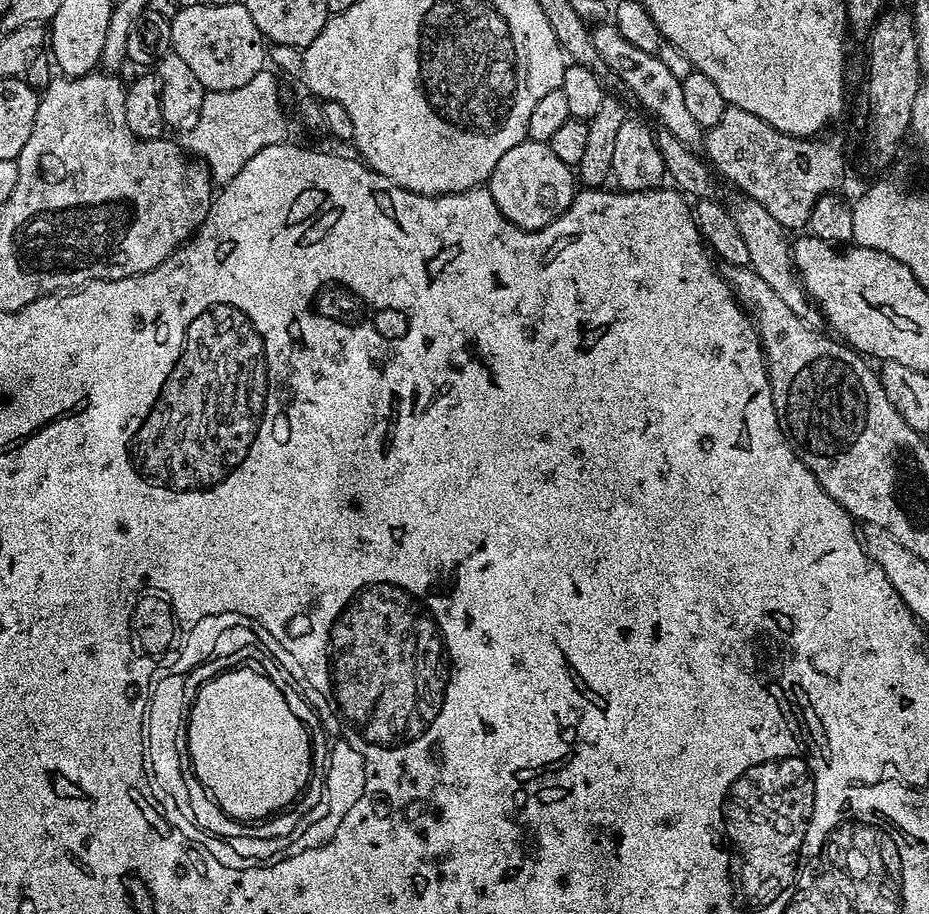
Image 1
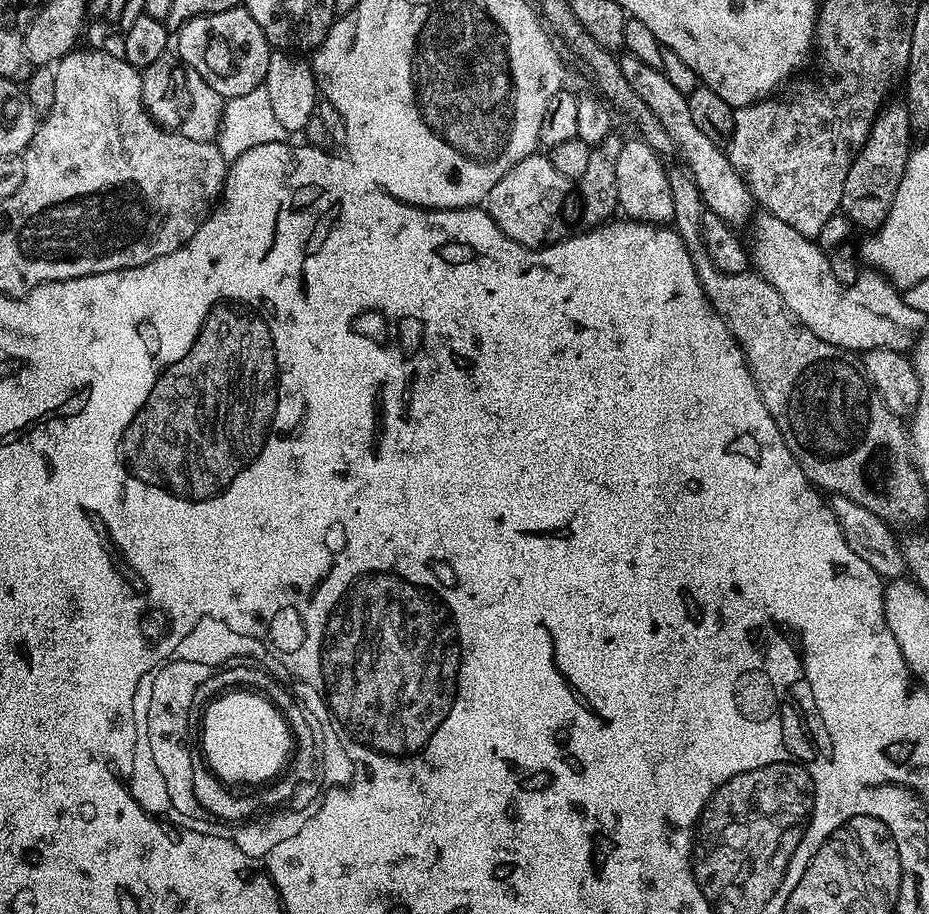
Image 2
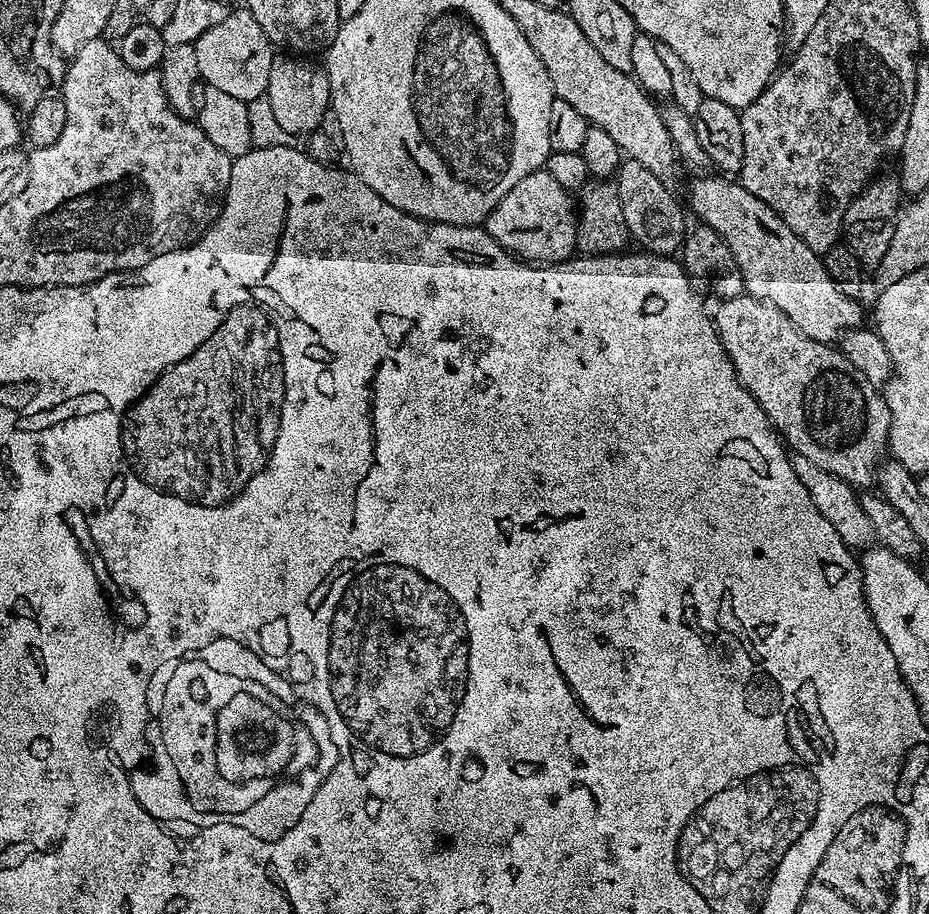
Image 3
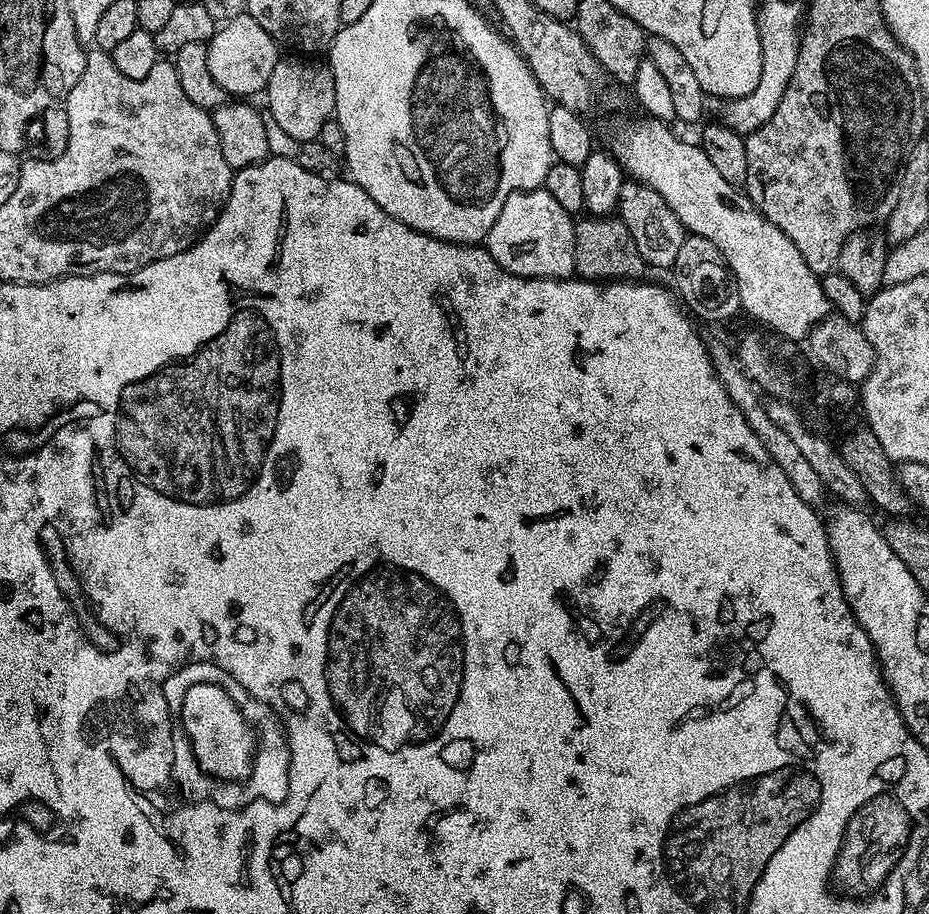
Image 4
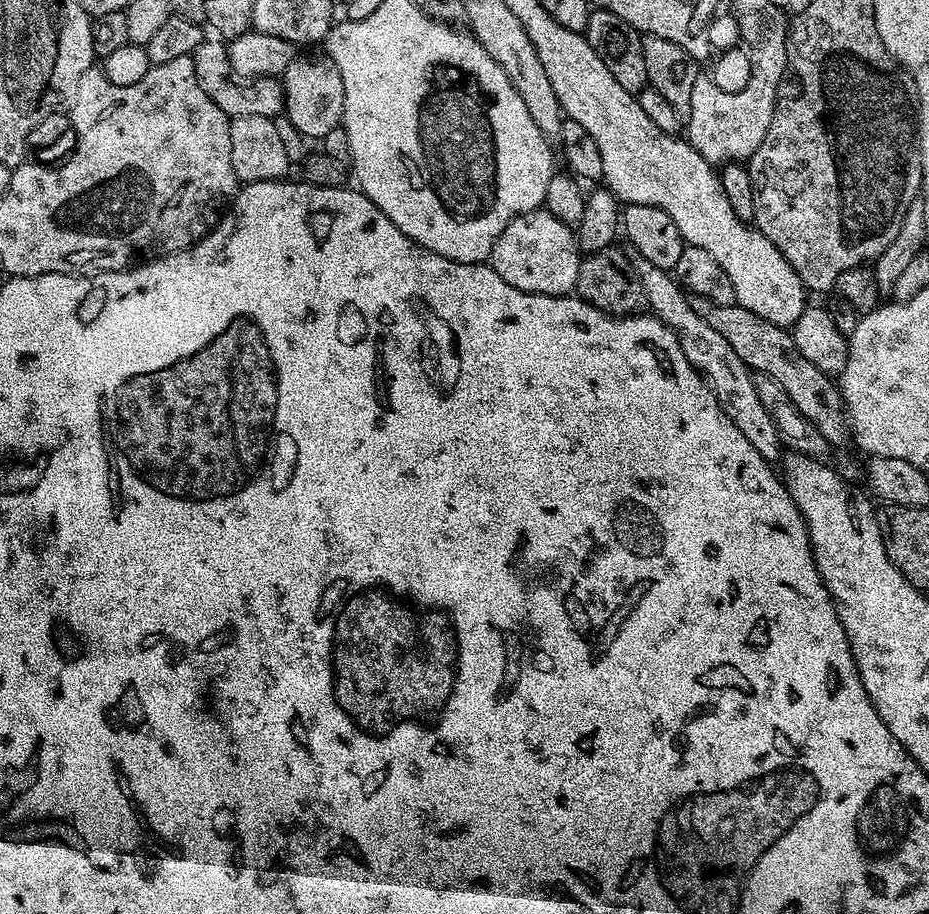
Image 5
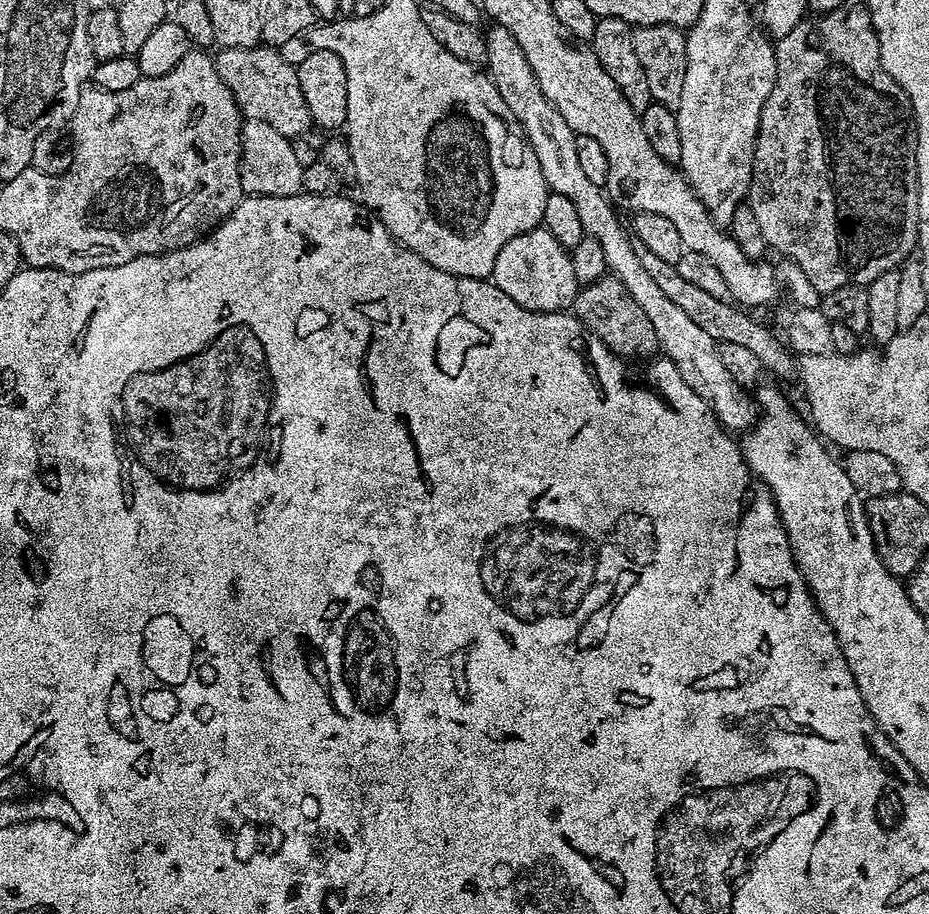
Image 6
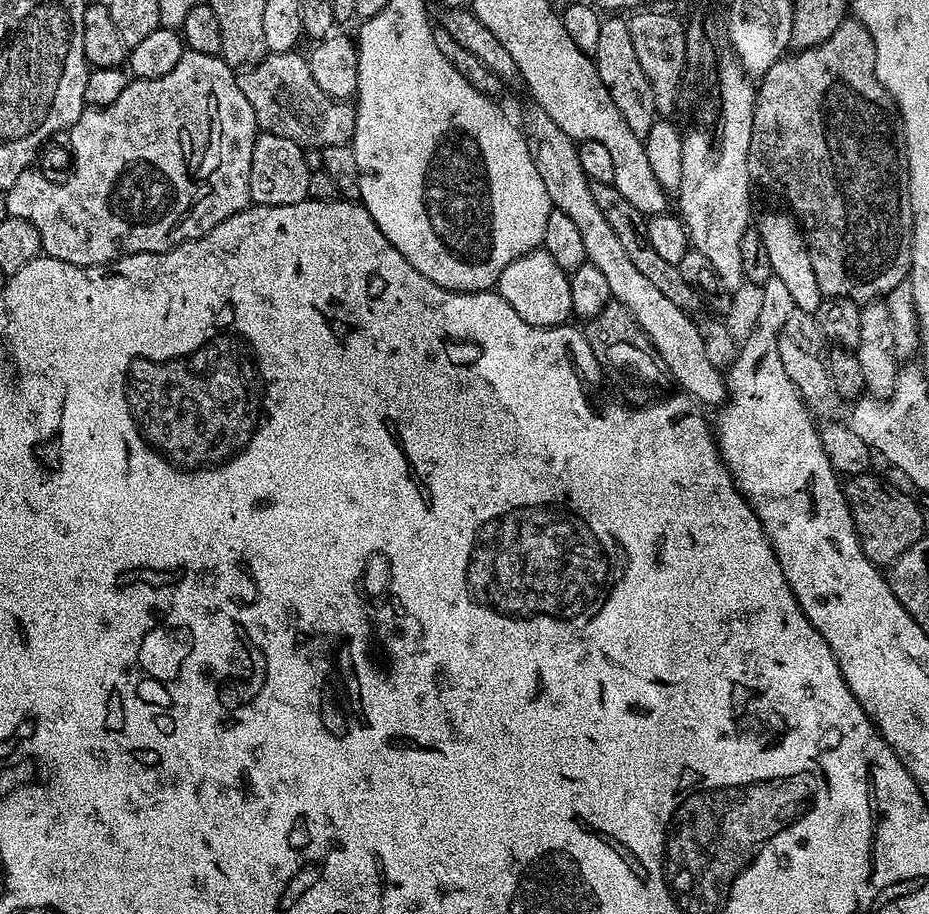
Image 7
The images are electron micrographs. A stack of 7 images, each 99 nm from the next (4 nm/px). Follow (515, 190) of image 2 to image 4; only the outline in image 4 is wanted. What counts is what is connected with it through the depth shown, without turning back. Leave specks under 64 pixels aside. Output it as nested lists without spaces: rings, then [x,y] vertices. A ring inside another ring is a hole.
[[[543,188],[515,192],[506,198],[494,226],[490,226],[486,247],[498,266],[526,280],[567,280],[575,273],[573,213],[562,206]]]

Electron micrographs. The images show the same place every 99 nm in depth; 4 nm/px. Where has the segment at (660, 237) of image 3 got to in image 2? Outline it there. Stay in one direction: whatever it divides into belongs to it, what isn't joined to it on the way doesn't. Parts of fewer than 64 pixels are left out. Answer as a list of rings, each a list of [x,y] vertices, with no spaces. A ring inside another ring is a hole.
[[[639,138],[625,139],[620,145],[616,161],[614,162],[614,178],[618,186],[618,198],[616,199],[619,211],[629,220],[639,220],[641,224],[654,224],[657,226],[668,226],[674,220],[674,201],[671,198],[671,182],[669,173],[664,170],[662,157],[646,142]]]

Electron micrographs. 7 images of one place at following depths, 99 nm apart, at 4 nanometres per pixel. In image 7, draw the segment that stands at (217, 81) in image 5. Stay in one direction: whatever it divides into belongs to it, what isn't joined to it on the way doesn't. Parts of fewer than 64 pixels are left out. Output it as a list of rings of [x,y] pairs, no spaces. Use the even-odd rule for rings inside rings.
[[[296,50],[273,52],[237,75],[236,81],[242,94],[246,94],[246,102],[250,102],[254,110],[257,125],[263,131],[278,134],[278,138],[290,138],[290,142],[303,149],[323,150],[348,144],[356,125],[355,107],[343,99],[333,99],[325,94],[322,86],[314,82],[307,59],[298,53]]]

